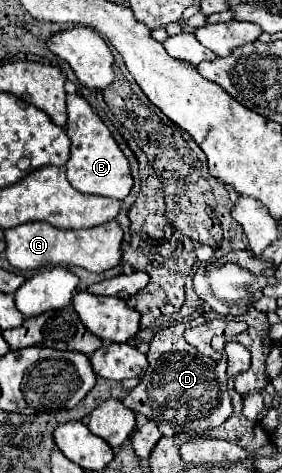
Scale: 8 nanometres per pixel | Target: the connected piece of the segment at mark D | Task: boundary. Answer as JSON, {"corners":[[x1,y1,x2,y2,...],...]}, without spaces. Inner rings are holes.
{"corners":[[185,324,159,330,149,348,149,368,143,374,139,386,135,386,123,400,127,408,147,416,157,424,163,436,175,434,201,434,215,426,221,426,233,412,231,398,227,394,227,354,221,360,211,360,193,350,183,340]]}

